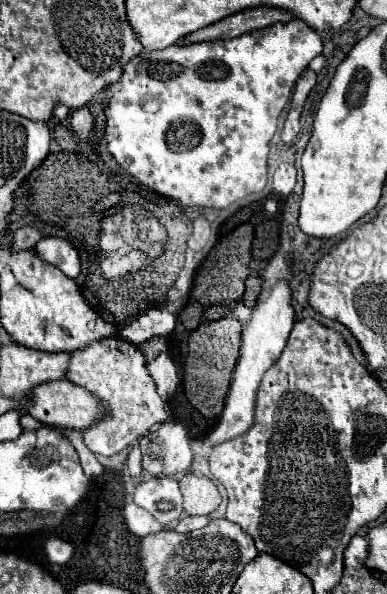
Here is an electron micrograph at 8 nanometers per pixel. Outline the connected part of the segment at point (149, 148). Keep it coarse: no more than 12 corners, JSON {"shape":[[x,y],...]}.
{"shape":[[302,20],[142,50],[102,140],[186,208],[266,186]]}

